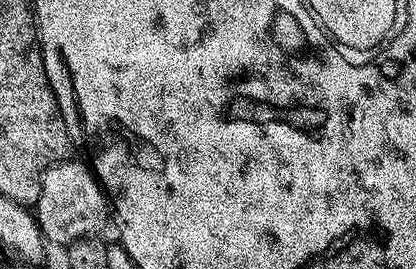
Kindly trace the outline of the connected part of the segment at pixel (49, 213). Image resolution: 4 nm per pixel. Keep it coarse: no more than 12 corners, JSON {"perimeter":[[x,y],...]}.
{"perimeter":[[84,160],[41,177],[37,226],[67,247],[101,231],[107,194]]}

